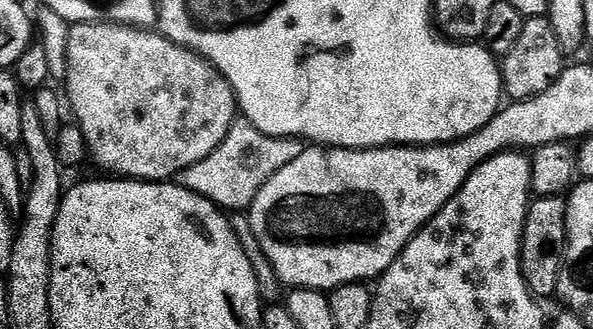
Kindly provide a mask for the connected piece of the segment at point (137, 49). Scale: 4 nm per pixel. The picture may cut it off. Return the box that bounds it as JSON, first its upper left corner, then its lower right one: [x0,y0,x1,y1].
[63,22,239,182]

